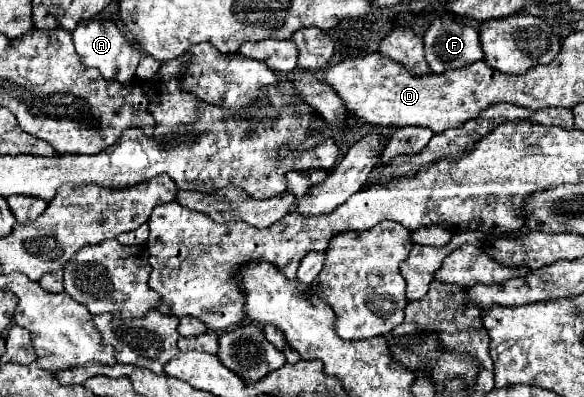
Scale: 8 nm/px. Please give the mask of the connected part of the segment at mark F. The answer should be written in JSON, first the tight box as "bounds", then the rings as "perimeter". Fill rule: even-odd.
{"bounds":[423,19,483,73],"perimeter":[[[451,19],[433,21],[423,41],[425,59],[433,73],[459,69],[483,59],[479,33],[473,27],[461,25]]]}

